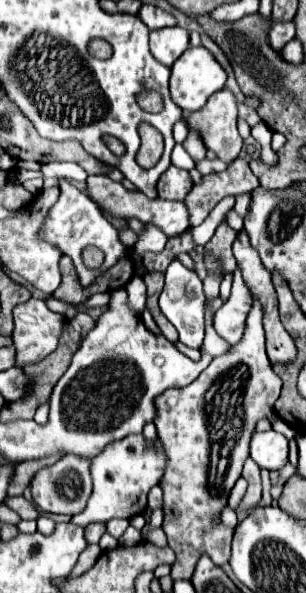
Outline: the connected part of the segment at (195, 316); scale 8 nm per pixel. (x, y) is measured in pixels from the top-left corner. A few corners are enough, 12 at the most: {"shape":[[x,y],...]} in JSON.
{"shape":[[180,260],[166,270],[162,314],[180,342],[204,340],[202,280]]}

